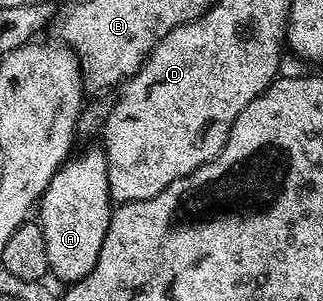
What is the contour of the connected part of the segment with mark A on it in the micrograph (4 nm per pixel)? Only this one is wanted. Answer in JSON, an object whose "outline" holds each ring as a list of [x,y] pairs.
{"outline":[[[87,150],[80,158],[74,158],[60,166],[37,207],[37,221],[45,232],[45,252],[49,252],[49,271],[63,284],[74,284],[93,272],[97,256],[101,256],[101,244],[105,244],[105,232],[109,232],[113,209],[106,150]]]}

